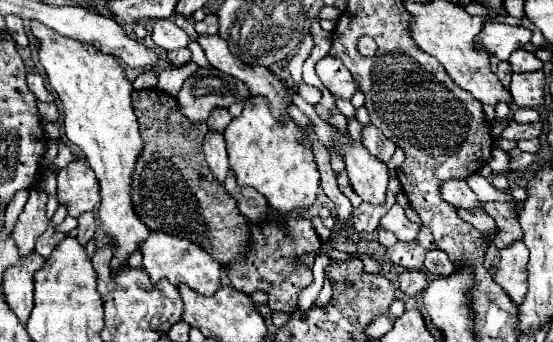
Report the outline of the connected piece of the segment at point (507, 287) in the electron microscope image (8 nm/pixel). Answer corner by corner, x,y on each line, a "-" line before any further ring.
516,241
510,247
500,251
500,263
494,279
516,305
524,301
524,295
528,289
526,263
528,263
528,249
522,241

